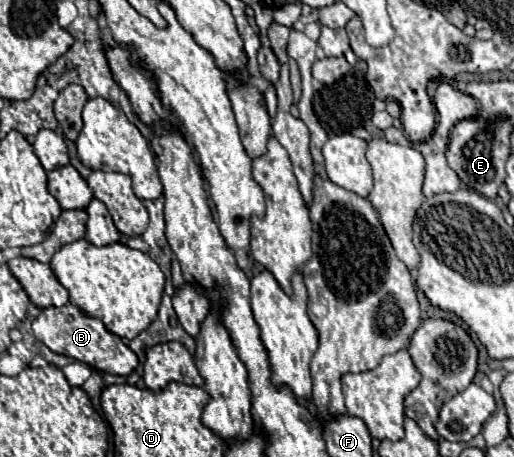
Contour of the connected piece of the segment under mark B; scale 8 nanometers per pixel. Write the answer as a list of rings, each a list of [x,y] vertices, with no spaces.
[[[66,304],[60,308],[54,306],[44,308],[40,316],[32,322],[32,330],[36,340],[44,342],[52,352],[84,362],[96,370],[118,374],[118,376],[130,376],[138,366],[138,356],[122,342],[120,336],[112,334],[98,318],[84,314],[74,304]]]

